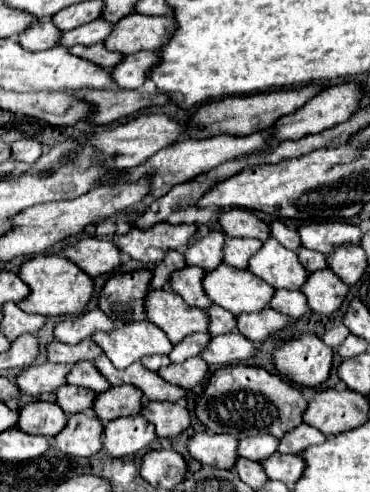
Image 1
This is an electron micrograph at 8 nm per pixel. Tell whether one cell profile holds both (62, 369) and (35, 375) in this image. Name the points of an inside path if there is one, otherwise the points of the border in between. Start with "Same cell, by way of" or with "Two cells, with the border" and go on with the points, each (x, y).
Same cell, by way of (49, 378)

